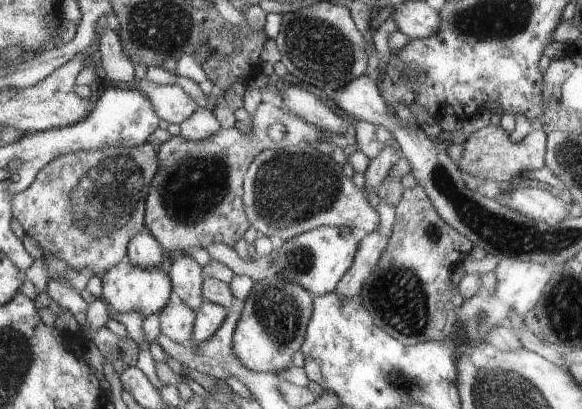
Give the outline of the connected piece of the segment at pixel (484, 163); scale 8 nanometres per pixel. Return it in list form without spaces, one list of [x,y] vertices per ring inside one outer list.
[[[489,124],[465,139],[464,151],[458,164],[465,176],[505,185],[512,176],[518,176],[522,170],[535,170],[546,166],[548,138],[549,134],[542,128],[530,132],[519,143],[512,143],[508,130],[504,130],[500,125]]]

